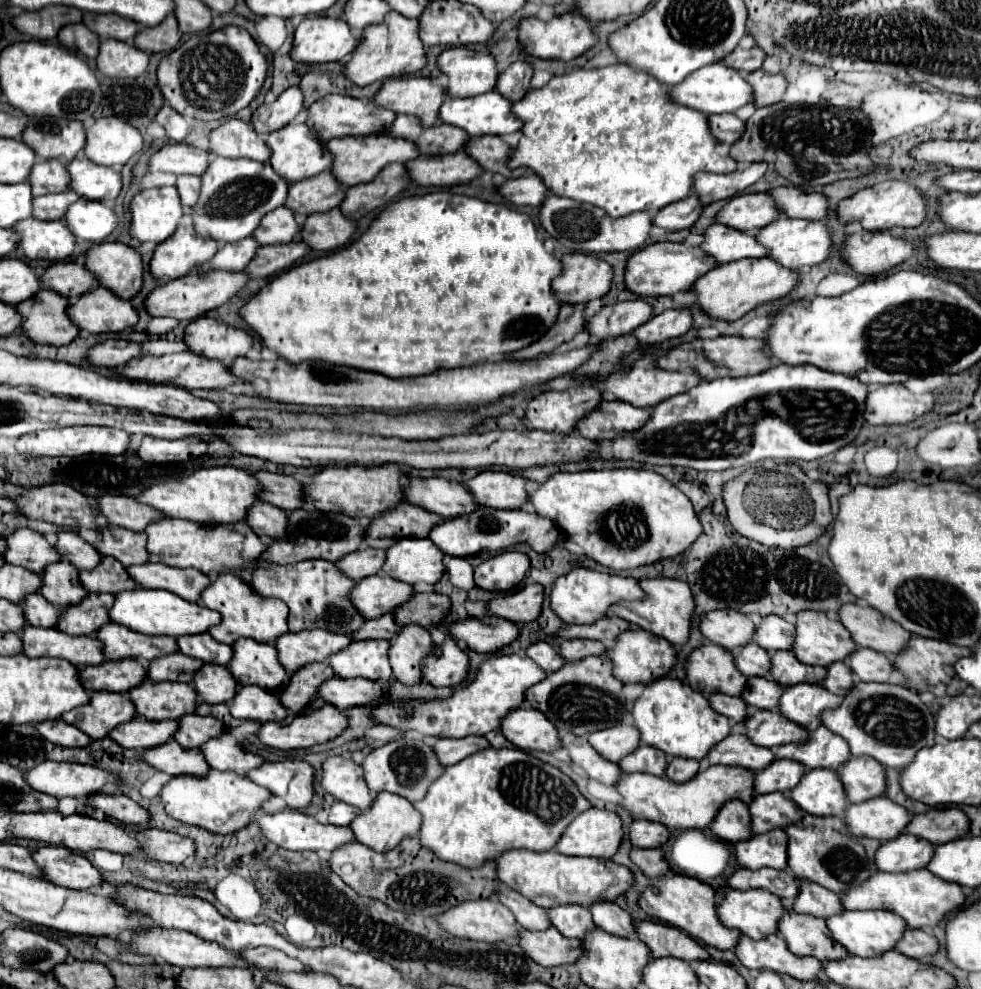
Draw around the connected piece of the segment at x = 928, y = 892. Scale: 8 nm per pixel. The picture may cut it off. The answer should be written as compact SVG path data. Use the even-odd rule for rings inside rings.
M926 868L898 872L898 874L874 872L874 876L864 880L864 884L860 884L858 888L840 892L838 896L842 900L844 910L872 910L872 908L890 910L902 916L908 928L922 928L922 930L936 926L946 912L952 912L964 904L964 894L958 884L942 882L938 876L930 874Z

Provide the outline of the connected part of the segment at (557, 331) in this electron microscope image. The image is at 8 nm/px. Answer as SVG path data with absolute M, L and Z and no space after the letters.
M578 302L578 304L564 304L560 314L558 314L558 322L554 328L550 328L550 332L546 332L546 336L542 336L536 344L532 344L530 348L524 348L516 354L510 354L508 358L536 358L542 352L552 352L556 350L560 344L570 342L578 332L582 332L586 328L588 316L586 316L586 302Z

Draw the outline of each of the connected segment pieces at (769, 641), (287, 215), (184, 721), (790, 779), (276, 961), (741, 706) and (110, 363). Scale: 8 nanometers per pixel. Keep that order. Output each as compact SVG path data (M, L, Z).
M770 614L756 626L752 642L760 644L768 652L792 648L792 644L794 644L794 624L782 620L780 616Z
M282 206L274 212L268 212L262 218L262 224L258 230L254 230L254 238L266 246L266 244L278 244L278 242L292 242L298 238L302 224L296 220L296 214L290 212L290 208Z
M188 714L178 720L178 732L174 734L174 740L184 748L198 748L206 740L222 734L224 730L224 724L216 718Z
M774 760L764 770L758 770L754 776L754 794L768 794L768 792L782 792L788 794L790 788L798 784L802 778L804 766L794 760Z
M264 946L252 948L244 956L250 964L258 964L258 968L262 970L294 970L294 972L308 970L300 960L294 960L276 948L264 948Z
M710 694L708 702L714 708L714 712L718 712L726 718L732 718L736 722L746 718L746 702L742 702L740 698L726 696L726 694Z
M108 338L102 340L98 346L90 348L88 358L94 366L108 366L108 368L120 368L128 364L130 360L144 356L144 348L140 342L132 340L120 340L120 338Z

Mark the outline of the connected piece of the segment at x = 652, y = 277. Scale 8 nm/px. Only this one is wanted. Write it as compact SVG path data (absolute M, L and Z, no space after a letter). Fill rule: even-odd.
M658 242L636 252L626 264L626 286L638 296L672 296L678 290L690 290L692 284L708 270L716 268L714 256L704 252L700 246L686 246L674 242Z

